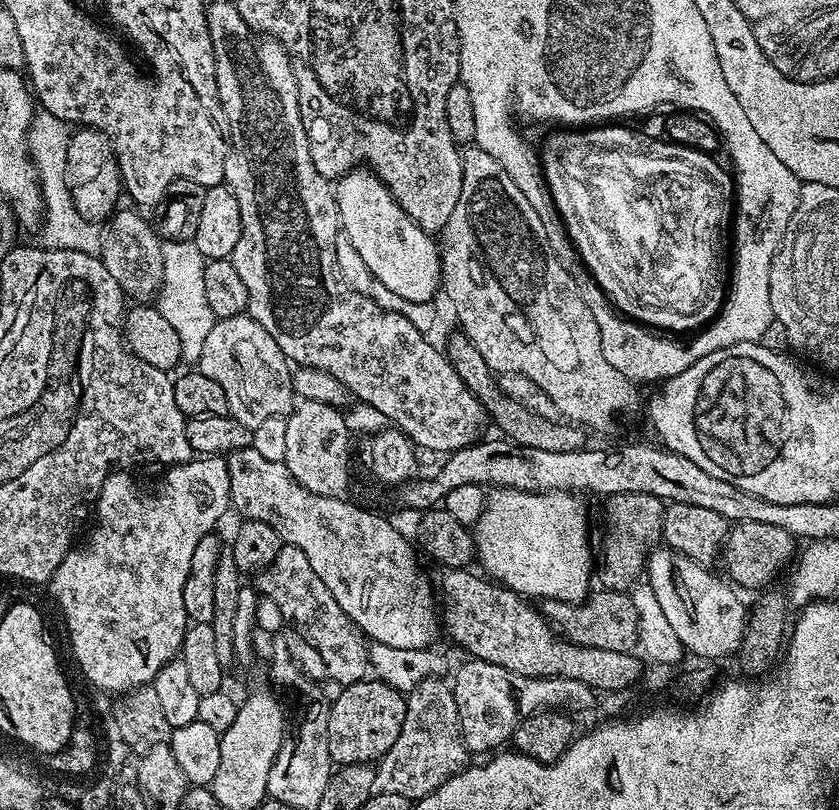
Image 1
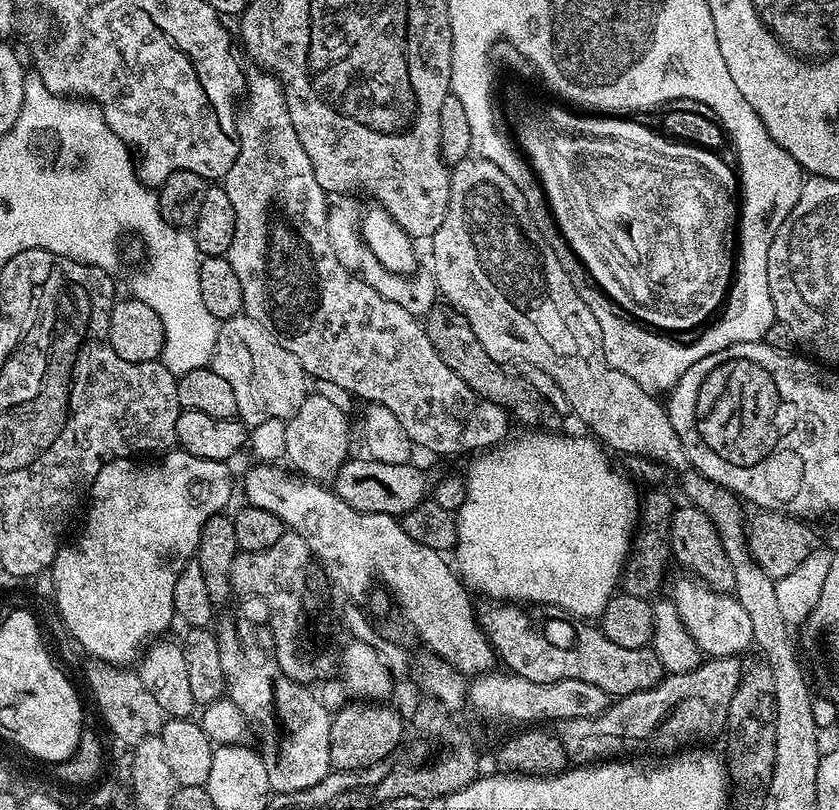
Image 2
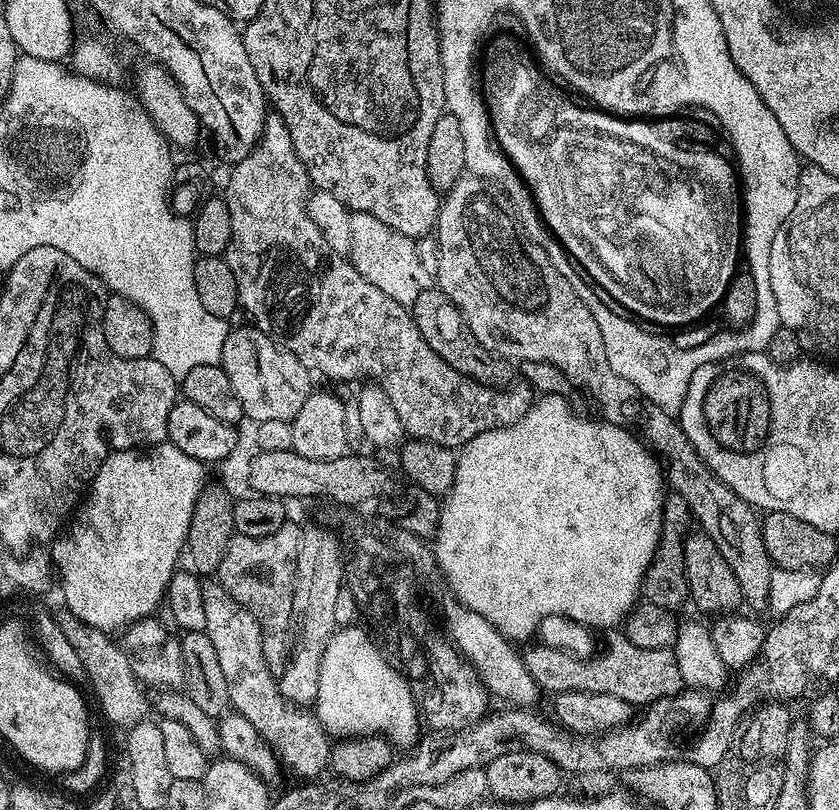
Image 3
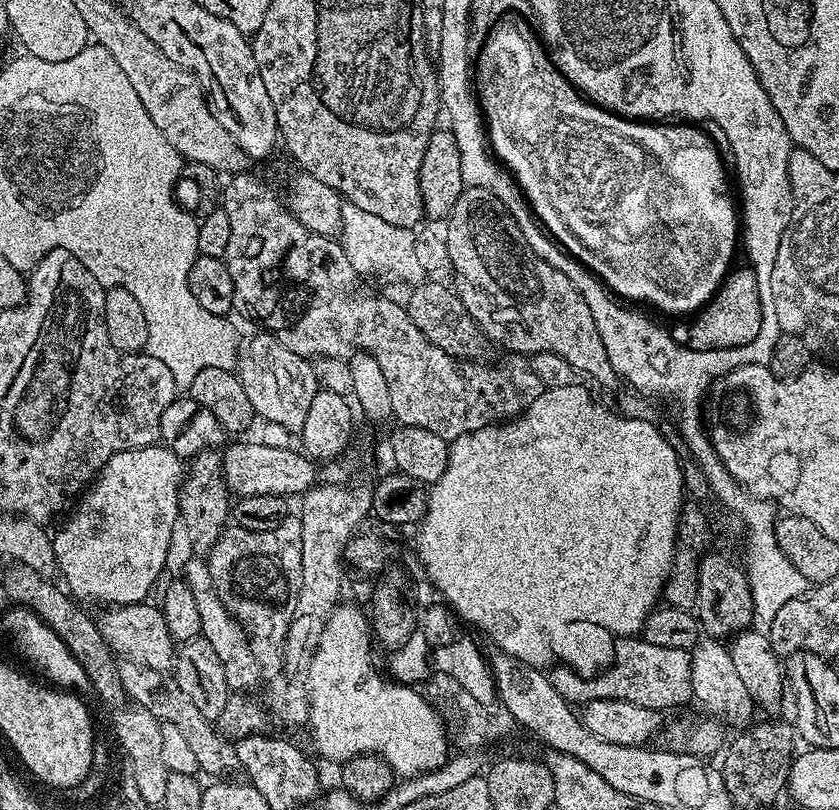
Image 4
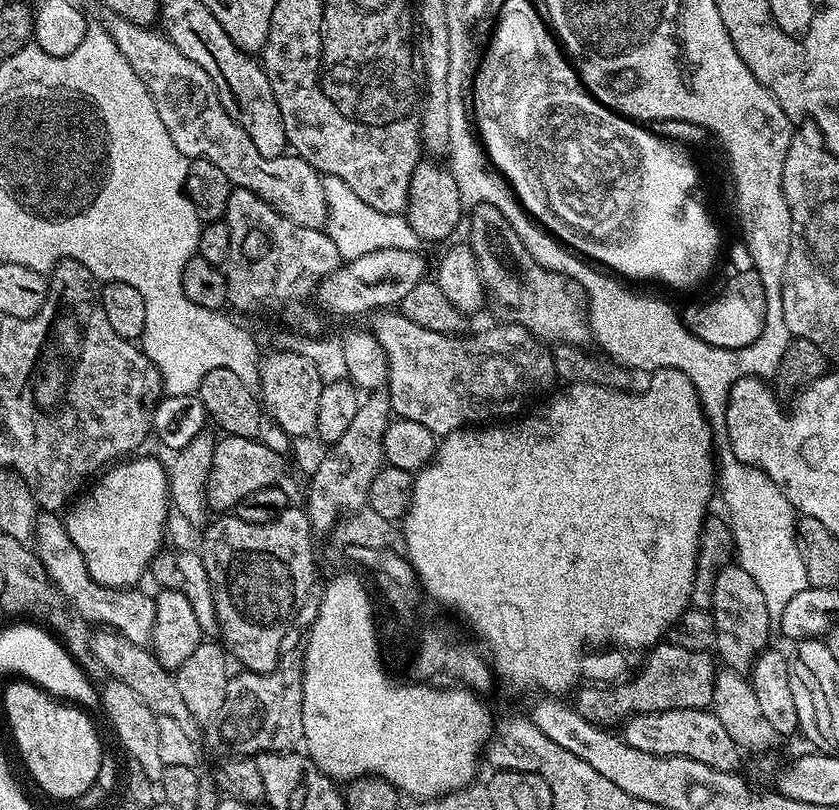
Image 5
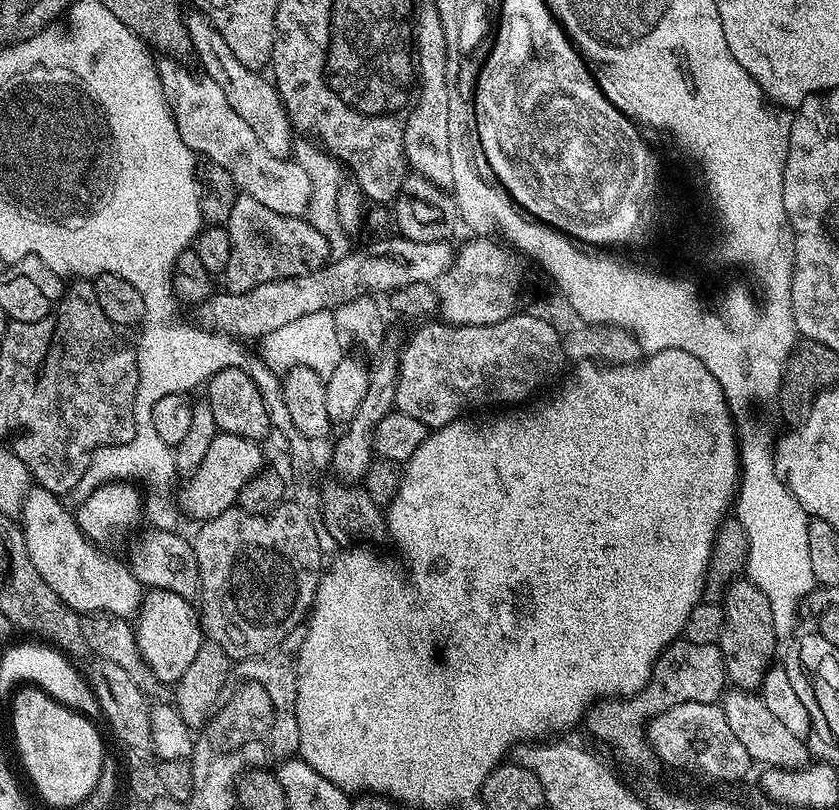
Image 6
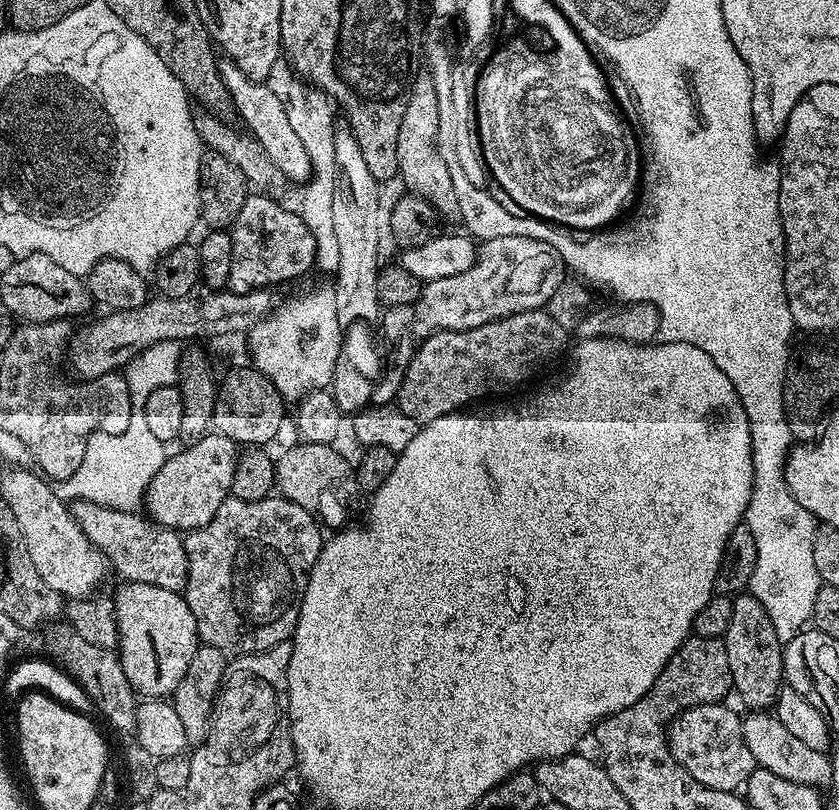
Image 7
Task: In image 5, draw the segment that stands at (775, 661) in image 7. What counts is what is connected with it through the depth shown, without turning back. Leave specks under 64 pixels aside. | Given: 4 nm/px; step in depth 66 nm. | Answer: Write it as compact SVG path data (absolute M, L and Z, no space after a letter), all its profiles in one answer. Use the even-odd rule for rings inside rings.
M729 562L718 570L714 578L712 607L710 609L716 623L716 642L714 652L725 660L732 670L748 670L753 660L769 647L768 631L773 631L774 620L766 610L766 598L762 598L762 590L742 570L739 563Z

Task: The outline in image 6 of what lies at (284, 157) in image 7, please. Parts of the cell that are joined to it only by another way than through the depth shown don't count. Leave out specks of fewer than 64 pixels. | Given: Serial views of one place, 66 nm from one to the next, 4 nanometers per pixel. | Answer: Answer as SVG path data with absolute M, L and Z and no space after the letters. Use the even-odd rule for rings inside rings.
M192 10L187 13L186 19L194 56L200 59L199 67L210 79L218 82L218 86L222 86L222 94L226 94L226 102L230 102L230 106L234 106L234 114L238 114L238 118L242 118L242 122L246 122L246 126L254 130L258 142L262 142L262 146L266 146L270 154L288 156L294 148L293 133L290 131L289 114L284 108L279 92L276 91L275 83L257 69L242 66L242 62L238 62L238 58L230 54L230 46L226 46L226 38L222 38L222 34L212 25L209 16L205 16L199 10Z

